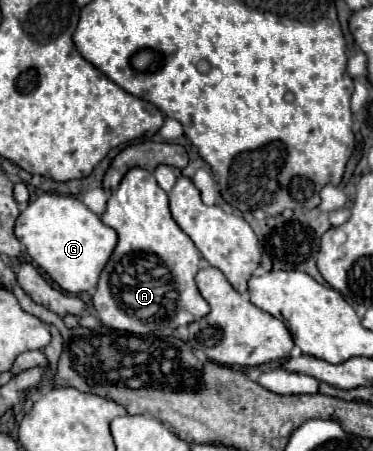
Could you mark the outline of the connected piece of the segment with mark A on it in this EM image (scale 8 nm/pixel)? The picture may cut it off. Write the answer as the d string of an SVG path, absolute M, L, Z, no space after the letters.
M134 167L124 175L118 189L112 191L108 199L108 209L102 215L102 221L118 233L118 245L100 275L96 293L92 297L92 305L102 325L120 331L134 331L136 335L150 335L162 329L176 329L182 325L190 325L208 315L210 305L206 303L206 299L202 299L194 283L200 253L194 247L192 239L172 219L168 209L168 195L160 189L156 177L150 171Z

